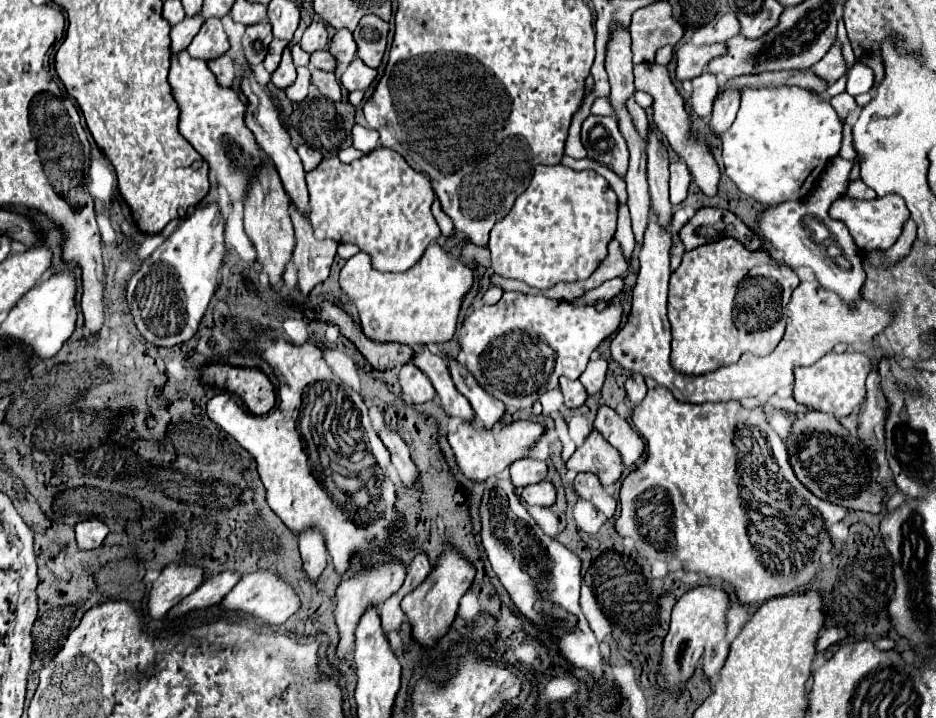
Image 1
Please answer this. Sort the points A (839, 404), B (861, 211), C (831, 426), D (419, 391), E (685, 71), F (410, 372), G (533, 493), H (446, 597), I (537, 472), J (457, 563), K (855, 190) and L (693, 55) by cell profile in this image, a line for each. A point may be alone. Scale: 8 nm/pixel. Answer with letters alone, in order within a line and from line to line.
A
B
C
D F
E L
G
H J
I
K

